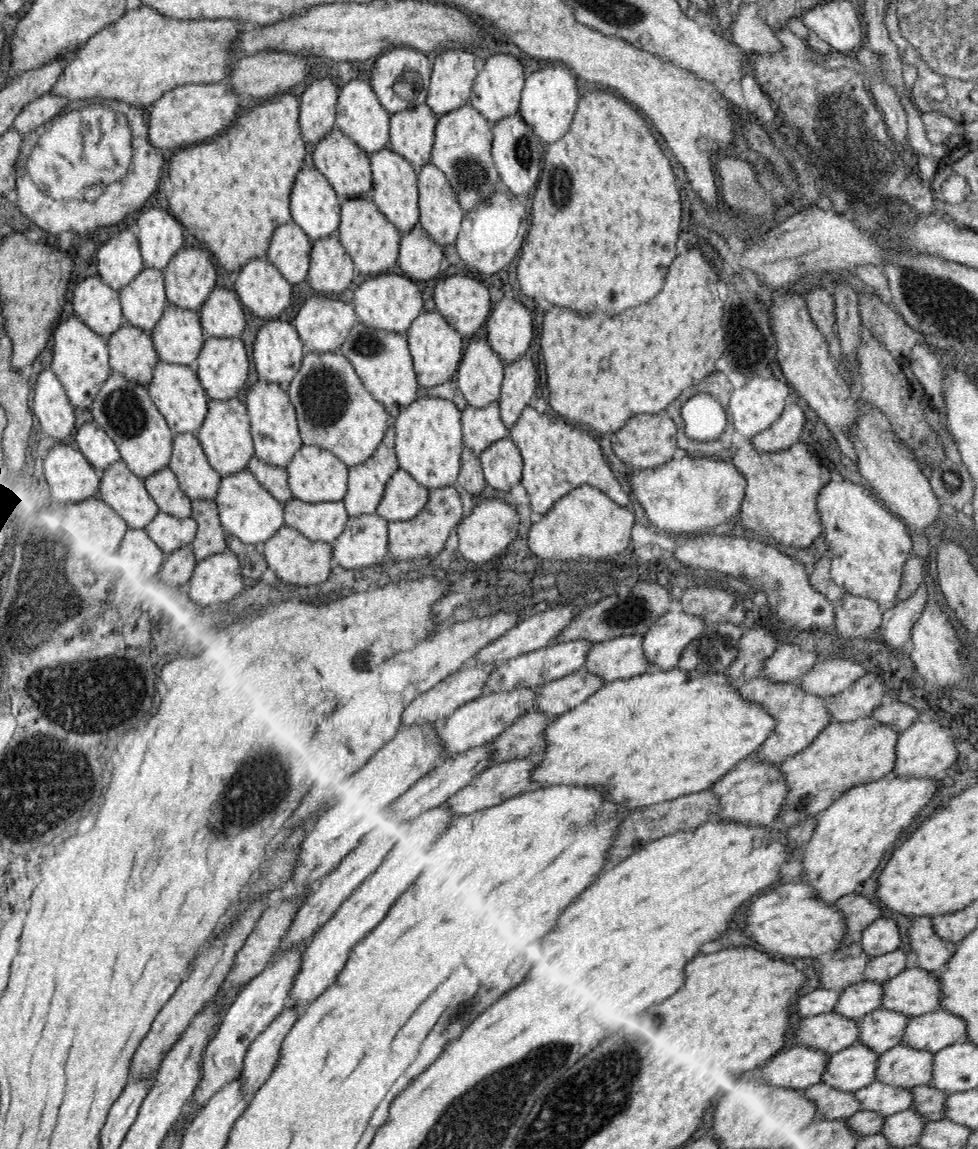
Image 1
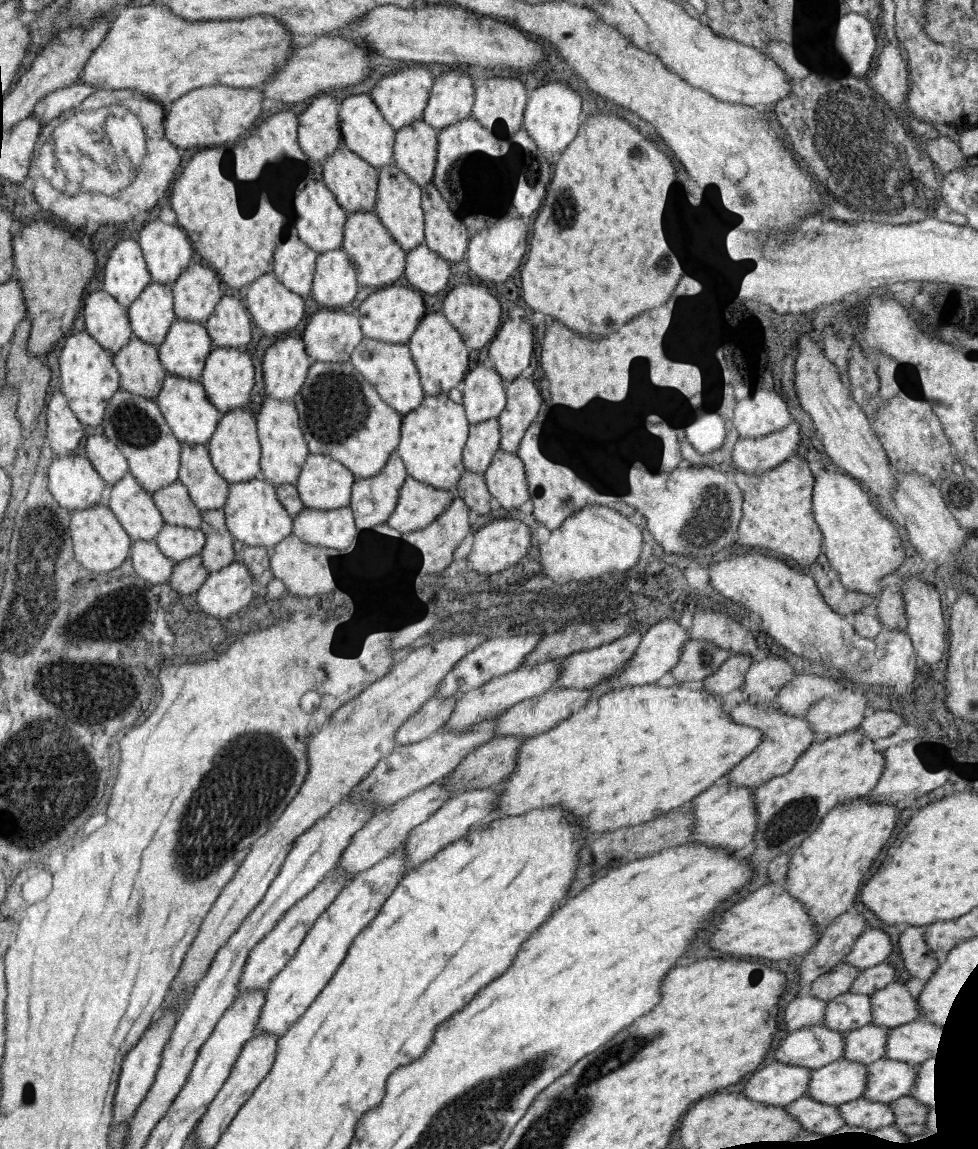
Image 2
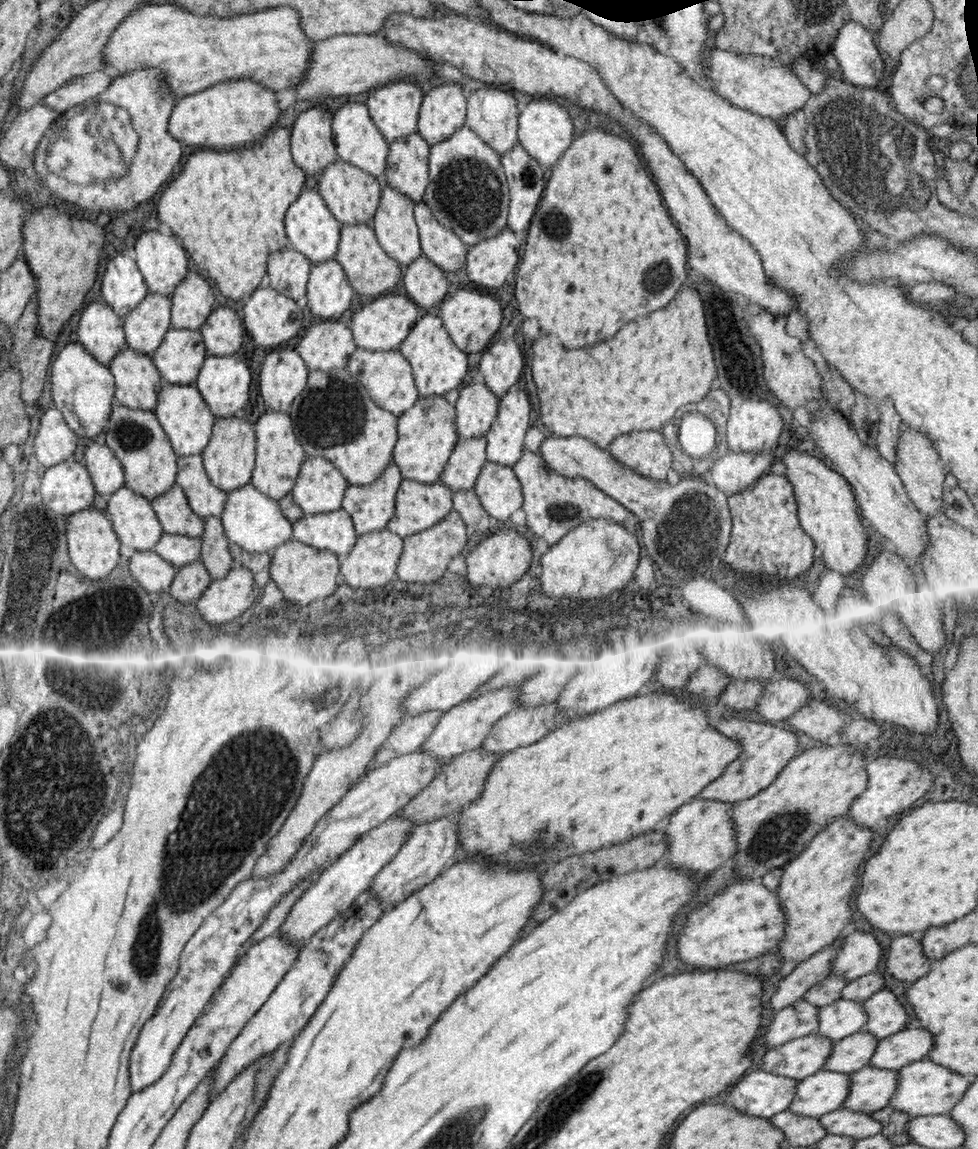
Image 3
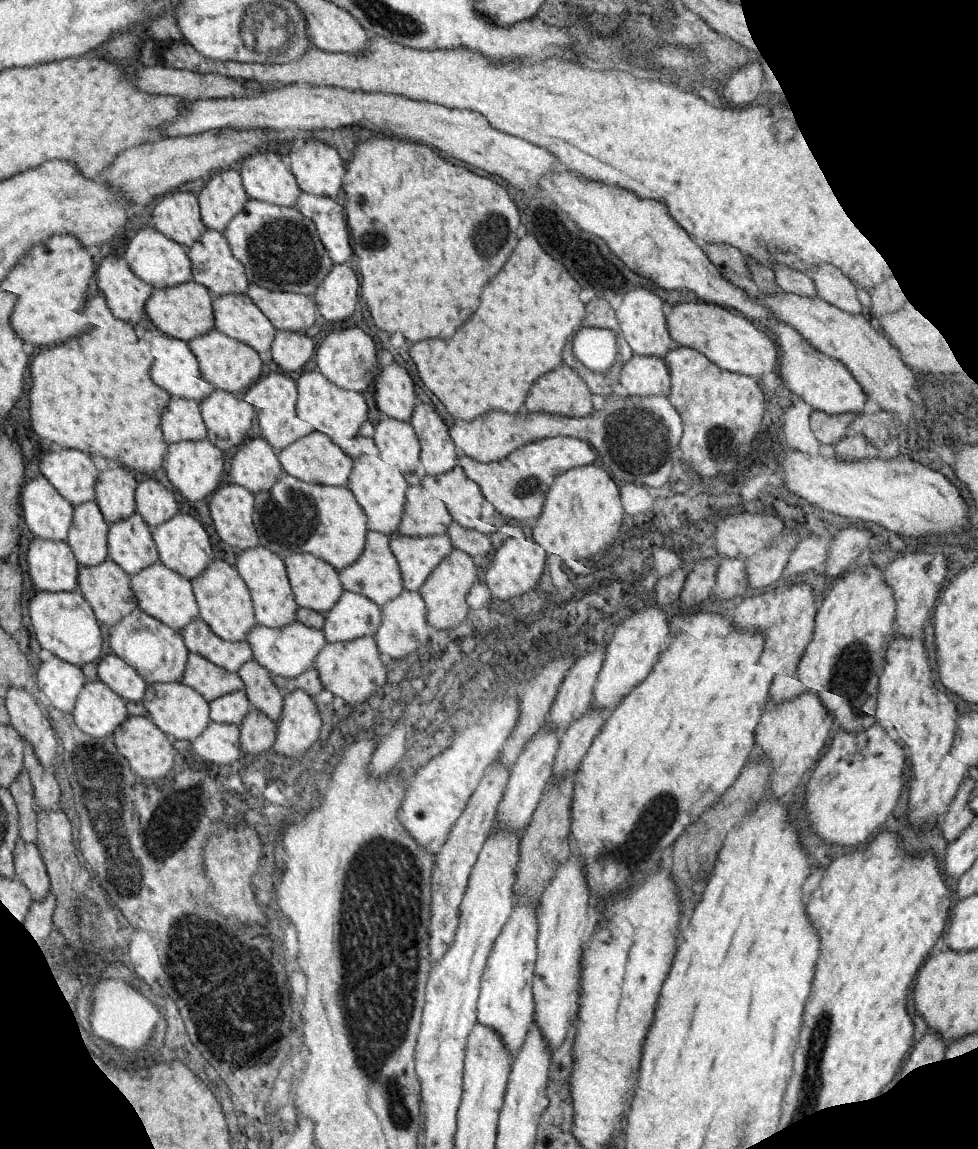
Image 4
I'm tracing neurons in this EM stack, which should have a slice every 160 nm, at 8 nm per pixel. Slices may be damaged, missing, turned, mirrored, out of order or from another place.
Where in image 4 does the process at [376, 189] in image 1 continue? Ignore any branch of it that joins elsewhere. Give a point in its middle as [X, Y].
[237, 317]

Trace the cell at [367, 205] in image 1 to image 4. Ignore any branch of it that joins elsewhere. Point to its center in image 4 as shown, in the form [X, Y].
[234, 366]

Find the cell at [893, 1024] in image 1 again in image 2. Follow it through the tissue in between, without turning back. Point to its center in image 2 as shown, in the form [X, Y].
[865, 1045]

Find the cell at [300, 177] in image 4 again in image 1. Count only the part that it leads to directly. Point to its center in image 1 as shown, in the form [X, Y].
[548, 99]

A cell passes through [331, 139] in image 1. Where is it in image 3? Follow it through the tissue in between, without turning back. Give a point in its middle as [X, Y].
[353, 195]

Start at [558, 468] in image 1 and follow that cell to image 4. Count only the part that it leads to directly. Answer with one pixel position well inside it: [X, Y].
[516, 486]

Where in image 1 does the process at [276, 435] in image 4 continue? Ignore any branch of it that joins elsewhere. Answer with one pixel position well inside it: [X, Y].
[390, 304]

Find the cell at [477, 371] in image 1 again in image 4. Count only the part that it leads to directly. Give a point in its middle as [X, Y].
[397, 445]

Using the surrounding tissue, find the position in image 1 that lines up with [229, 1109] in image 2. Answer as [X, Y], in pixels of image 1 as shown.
[234, 1113]

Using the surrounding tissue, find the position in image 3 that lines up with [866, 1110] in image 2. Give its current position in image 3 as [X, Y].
[872, 1110]

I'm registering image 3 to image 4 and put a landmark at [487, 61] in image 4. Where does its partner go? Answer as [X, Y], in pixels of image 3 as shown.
[741, 136]

